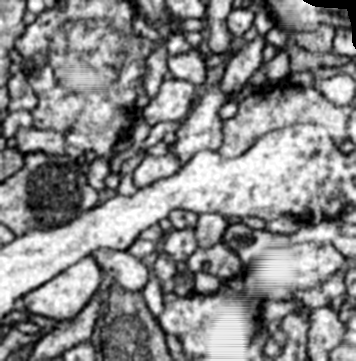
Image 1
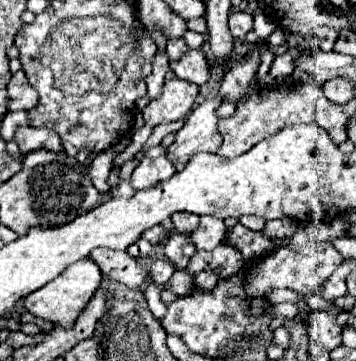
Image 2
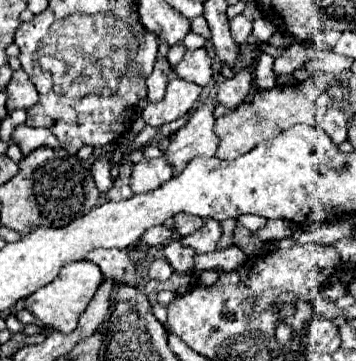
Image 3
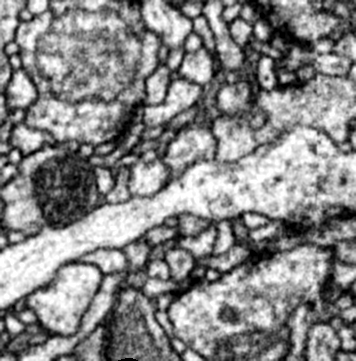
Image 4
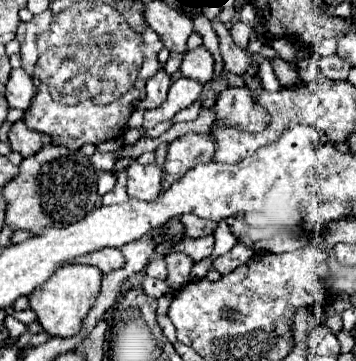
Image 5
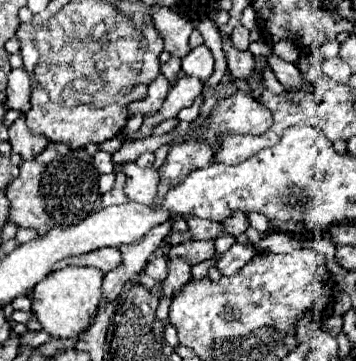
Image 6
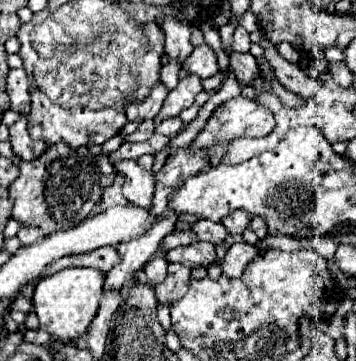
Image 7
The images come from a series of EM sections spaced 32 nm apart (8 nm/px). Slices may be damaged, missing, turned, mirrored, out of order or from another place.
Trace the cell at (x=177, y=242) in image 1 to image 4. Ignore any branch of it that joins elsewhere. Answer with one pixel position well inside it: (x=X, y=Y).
(x=181, y=263)

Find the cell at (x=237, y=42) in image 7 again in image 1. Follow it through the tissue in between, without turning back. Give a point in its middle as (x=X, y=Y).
(x=239, y=21)

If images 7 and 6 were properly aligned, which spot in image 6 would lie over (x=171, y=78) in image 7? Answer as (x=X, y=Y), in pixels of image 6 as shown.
(x=171, y=78)

